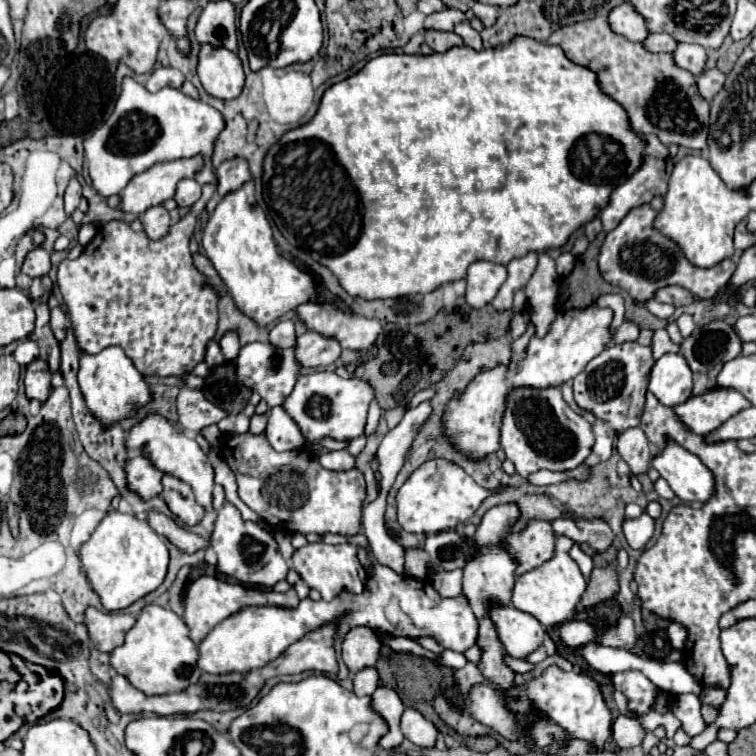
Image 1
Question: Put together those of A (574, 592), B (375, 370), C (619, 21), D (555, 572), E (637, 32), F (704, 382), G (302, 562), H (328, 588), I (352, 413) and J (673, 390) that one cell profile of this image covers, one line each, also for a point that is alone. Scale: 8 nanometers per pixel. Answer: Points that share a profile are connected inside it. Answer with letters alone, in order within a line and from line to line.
A D
B
C E
F
G H
I
J

